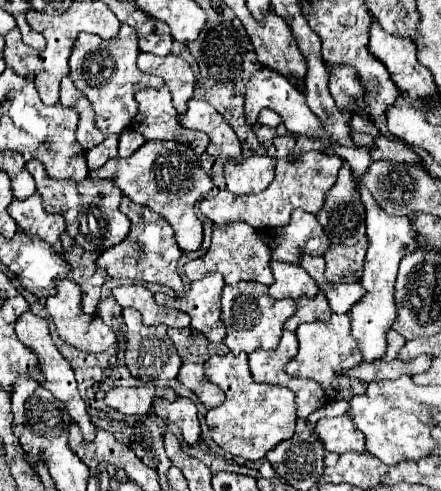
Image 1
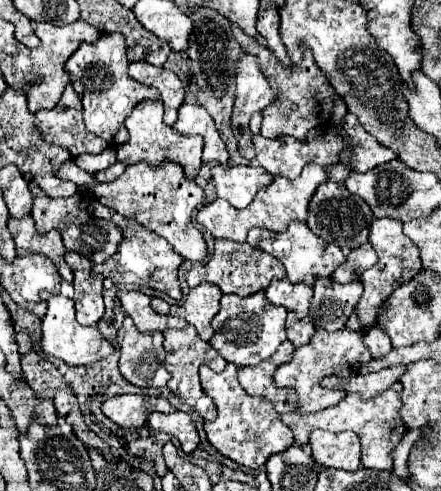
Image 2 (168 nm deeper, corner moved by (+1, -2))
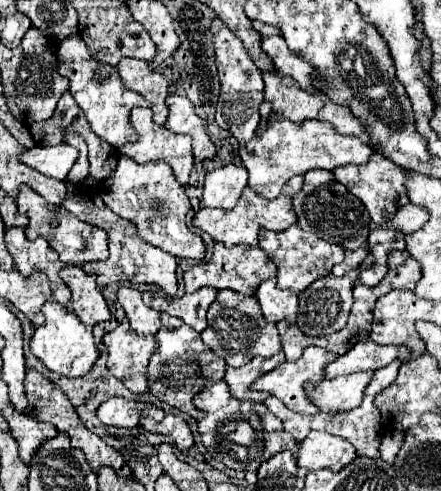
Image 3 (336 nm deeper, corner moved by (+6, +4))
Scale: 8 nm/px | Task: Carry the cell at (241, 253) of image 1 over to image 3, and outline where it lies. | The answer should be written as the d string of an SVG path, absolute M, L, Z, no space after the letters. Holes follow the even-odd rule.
M219 242L215 244L215 252L213 252L213 258L207 262L207 264L201 264L201 266L191 266L189 270L185 270L183 274L183 282L185 282L185 290L191 294L191 292L197 292L199 288L203 286L211 286L211 288L217 288L217 290L223 290L223 288L229 288L229 290L235 290L243 296L253 296L259 288L259 284L267 278L273 278L277 274L277 268L273 266L273 262L269 260L269 256L259 248L245 248L245 250L229 250L227 246L221 246Z

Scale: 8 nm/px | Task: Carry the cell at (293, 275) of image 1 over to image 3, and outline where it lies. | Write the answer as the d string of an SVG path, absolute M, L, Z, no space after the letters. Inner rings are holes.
M275 278L265 280L257 290L257 300L261 306L261 312L267 322L279 322L285 320L287 324L295 324L297 316L297 296L293 296L289 290L277 288Z

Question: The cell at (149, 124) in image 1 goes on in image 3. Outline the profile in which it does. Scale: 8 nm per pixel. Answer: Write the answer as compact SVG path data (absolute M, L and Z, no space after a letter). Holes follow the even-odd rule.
M133 108L133 112L131 112L131 124L137 130L139 140L135 144L119 148L119 152L125 154L125 156L129 156L129 158L133 158L135 162L141 162L141 164L153 162L153 160L163 160L163 162L167 162L173 168L173 174L175 174L177 182L181 186L187 186L189 184L189 172L193 168L191 138L189 136L177 136L177 134L173 134L171 130L167 130L163 126L155 126L153 120L151 120L151 116L153 116L151 108Z

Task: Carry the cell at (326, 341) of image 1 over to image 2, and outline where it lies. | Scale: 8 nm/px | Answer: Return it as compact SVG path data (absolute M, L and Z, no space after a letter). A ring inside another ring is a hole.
M346 326L336 332L316 330L316 334L310 338L310 342L296 348L292 360L288 364L282 364L276 370L274 382L284 388L294 388L300 396L310 396L310 390L314 386L320 386L322 376L338 374L338 370L342 370L344 360L370 360L370 350L362 342L362 338L364 338L364 334L360 330L350 330ZM324 360L332 360L332 364L324 364Z

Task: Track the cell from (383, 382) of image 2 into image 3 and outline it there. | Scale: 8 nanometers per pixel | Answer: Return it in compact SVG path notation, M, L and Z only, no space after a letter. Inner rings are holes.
M355 372L349 376L323 380L321 384L305 384L307 398L321 412L347 412L361 404L363 390L369 384L373 372Z

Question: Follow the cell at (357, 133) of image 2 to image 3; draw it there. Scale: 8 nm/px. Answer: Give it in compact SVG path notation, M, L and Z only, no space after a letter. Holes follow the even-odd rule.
M269 114L265 130L249 142L239 144L237 154L249 172L249 186L263 198L273 200L279 196L283 184L295 174L305 174L309 168L333 170L345 164L365 164L369 154L373 154L373 148L357 138L337 134L331 126L325 126L325 122L305 120L303 124L295 124L279 114Z

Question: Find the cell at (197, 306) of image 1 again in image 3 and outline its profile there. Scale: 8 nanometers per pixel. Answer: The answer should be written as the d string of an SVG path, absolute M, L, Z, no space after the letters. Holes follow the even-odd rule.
M201 288L195 294L185 294L183 298L167 300L155 292L143 292L143 302L159 312L167 312L169 316L181 318L185 324L189 324L193 330L203 332L207 328L207 308L215 302L217 290L213 288Z

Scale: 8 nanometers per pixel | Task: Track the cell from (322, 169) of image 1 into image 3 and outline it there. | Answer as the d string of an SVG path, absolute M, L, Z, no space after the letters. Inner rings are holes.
M293 176L281 190L281 194L275 200L265 200L259 194L253 194L253 190L245 188L237 206L233 210L221 210L221 208L201 208L195 218L193 218L193 226L201 228L203 232L207 232L215 242L223 242L225 246L237 246L237 244L245 244L245 246L257 246L257 232L259 226L273 230L273 232L281 232L285 228L289 228L291 224L297 222L297 216L293 214L293 196L301 190L303 186L303 176Z

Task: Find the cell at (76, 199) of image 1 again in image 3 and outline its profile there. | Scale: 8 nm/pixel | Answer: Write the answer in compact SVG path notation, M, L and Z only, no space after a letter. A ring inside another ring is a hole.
M21 186L21 194L17 196L17 208L21 210L19 214L25 214L29 218L29 226L25 228L25 236L29 240L35 240L43 236L49 246L59 254L59 260L69 266L83 266L85 262L93 260L107 260L109 250L107 250L107 234L97 230L95 226L89 226L81 220L77 220L73 214L69 214L61 206L49 206L45 198L41 198L37 192L29 190L29 186Z

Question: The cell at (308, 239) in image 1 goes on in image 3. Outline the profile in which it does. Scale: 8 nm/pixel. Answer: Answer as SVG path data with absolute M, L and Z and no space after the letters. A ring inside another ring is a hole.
M297 224L283 232L269 232L261 230L259 234L259 248L269 254L273 264L277 266L277 286L283 290L291 290L293 294L301 294L309 284L313 284L317 278L323 278L331 272L331 268L339 262L343 262L343 250L341 246L329 244L315 234L301 232Z

